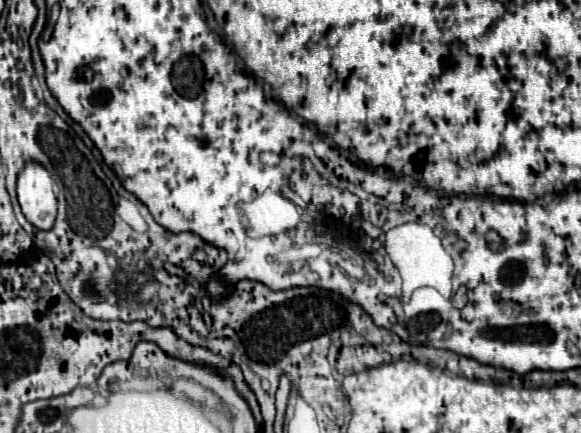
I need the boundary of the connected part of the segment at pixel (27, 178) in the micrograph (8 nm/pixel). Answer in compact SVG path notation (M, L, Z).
M28 161L18 173L18 201L26 219L38 229L50 229L56 219L54 181L42 163Z

